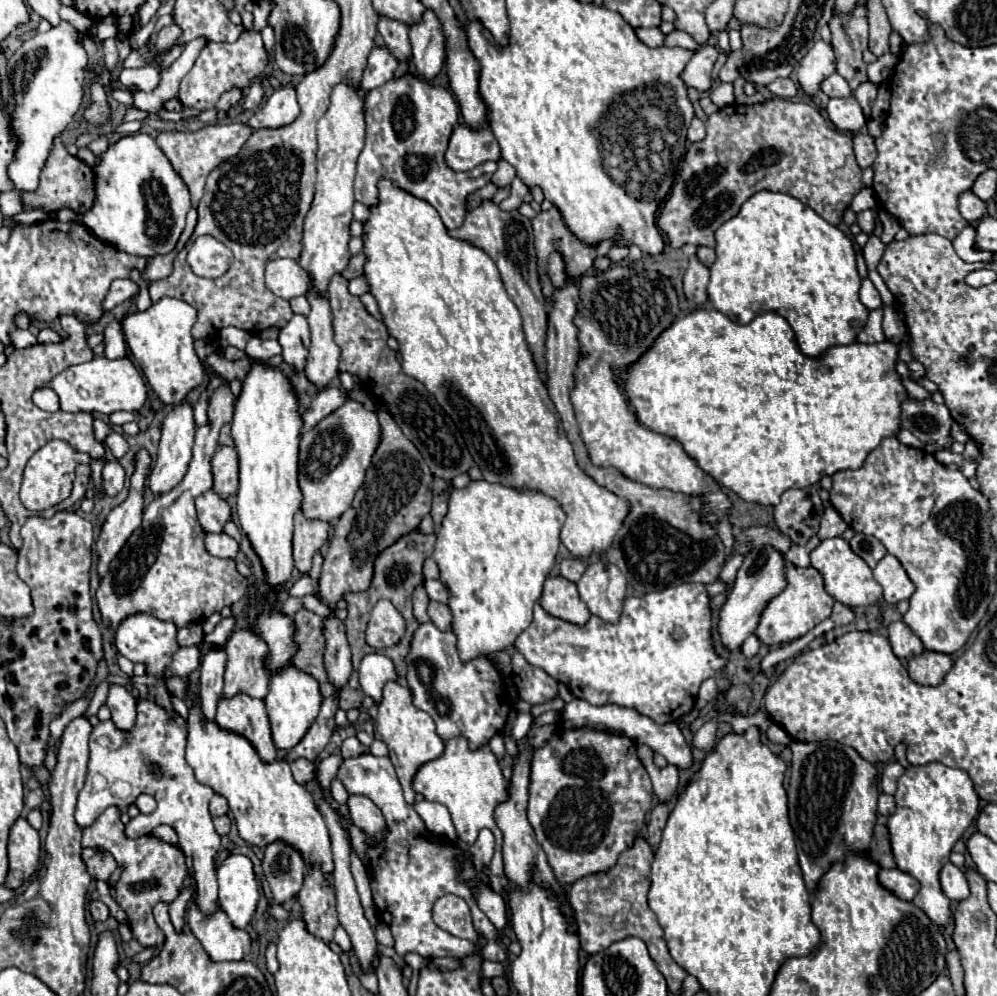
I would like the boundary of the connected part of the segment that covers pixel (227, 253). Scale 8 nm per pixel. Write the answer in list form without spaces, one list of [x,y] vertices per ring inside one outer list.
[[[198,236],[188,250],[188,264],[196,276],[220,278],[232,264],[232,250],[212,236]]]

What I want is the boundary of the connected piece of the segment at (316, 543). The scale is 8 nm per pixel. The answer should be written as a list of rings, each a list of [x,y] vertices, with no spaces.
[[[302,510],[296,512],[292,546],[294,546],[294,566],[302,574],[308,574],[308,570],[312,568],[312,556],[326,542],[328,530],[330,530],[328,522],[324,522],[324,520],[308,520],[302,514]]]

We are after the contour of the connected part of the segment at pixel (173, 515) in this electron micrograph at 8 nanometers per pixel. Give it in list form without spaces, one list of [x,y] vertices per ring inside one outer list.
[[[222,382],[210,398],[208,404],[208,424],[198,426],[196,430],[196,442],[194,442],[194,458],[188,466],[188,472],[184,476],[184,480],[170,492],[158,496],[146,510],[144,510],[144,518],[142,518],[142,526],[128,538],[128,542],[124,544],[124,548],[120,550],[120,554],[116,556],[116,560],[110,566],[110,572],[100,580],[100,588],[96,590],[96,602],[102,614],[102,620],[108,628],[116,628],[128,614],[136,614],[136,612],[146,612],[152,614],[164,622],[174,622],[176,626],[184,626],[188,622],[204,622],[204,618],[208,618],[212,612],[220,612],[224,606],[232,606],[234,602],[238,602],[240,598],[246,596],[248,590],[248,578],[244,578],[238,570],[234,560],[222,560],[216,556],[210,556],[206,546],[204,546],[204,538],[206,532],[200,526],[198,518],[196,518],[196,508],[194,508],[194,500],[204,494],[206,490],[212,488],[214,484],[214,476],[212,476],[212,456],[218,448],[218,434],[220,428],[228,422],[232,422],[232,412],[234,412],[234,394],[230,390],[228,382]]]

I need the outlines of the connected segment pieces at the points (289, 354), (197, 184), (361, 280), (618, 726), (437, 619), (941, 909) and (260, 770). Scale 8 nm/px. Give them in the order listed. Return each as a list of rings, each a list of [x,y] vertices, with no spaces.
[[[294,314],[292,320],[286,324],[286,328],[280,330],[278,342],[282,346],[284,360],[288,364],[292,364],[296,370],[302,370],[306,366],[308,342],[310,342],[310,332],[308,332],[306,316]]]
[[[232,122],[232,124],[210,124],[210,126],[195,132],[162,132],[156,138],[156,142],[162,148],[162,152],[168,156],[174,170],[184,180],[184,184],[188,186],[190,196],[192,196],[192,206],[196,208],[196,202],[202,198],[208,172],[212,168],[216,168],[220,162],[236,156],[250,134],[252,134],[250,126]]]
[[[362,275],[349,281],[348,289],[352,295],[358,297],[362,295],[362,292],[369,292],[368,283],[366,282],[365,276]]]
[[[574,698],[570,704],[566,704],[564,708],[564,718],[562,718],[562,726],[568,728],[568,726],[588,726],[588,728],[594,728],[594,730],[614,730],[614,732],[622,732],[626,734],[628,738],[632,738],[634,742],[640,742],[640,744],[646,744],[650,746],[654,752],[662,754],[668,764],[674,764],[678,768],[688,768],[690,762],[692,762],[692,752],[690,752],[690,746],[686,744],[680,728],[674,724],[674,722],[668,722],[668,724],[656,724],[652,722],[650,718],[644,718],[642,714],[636,714],[636,710],[628,710],[628,708],[622,708],[622,706],[616,706],[616,704],[606,704],[606,706],[592,706],[590,702],[586,700],[580,700],[580,698]]]
[[[430,602],[428,604],[428,614],[430,620],[444,632],[452,630],[452,612],[448,608],[448,604],[440,604],[440,602]]]
[[[940,762],[924,766],[910,766],[898,778],[896,814],[888,818],[892,838],[892,852],[900,870],[912,874],[920,882],[920,892],[912,900],[920,906],[932,922],[944,926],[950,916],[950,900],[944,896],[938,874],[948,862],[952,846],[962,838],[964,830],[974,822],[980,812],[980,798],[974,790],[972,778],[958,768],[948,768]]]
[[[194,692],[188,714],[186,762],[192,766],[198,782],[210,786],[228,800],[238,824],[238,832],[246,842],[254,846],[266,846],[274,840],[284,840],[302,852],[306,864],[318,862],[326,876],[332,872],[332,852],[326,822],[318,812],[312,794],[292,778],[288,762],[264,762],[246,736],[206,720],[200,708],[200,698]]]

